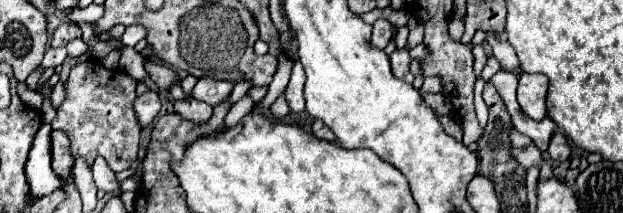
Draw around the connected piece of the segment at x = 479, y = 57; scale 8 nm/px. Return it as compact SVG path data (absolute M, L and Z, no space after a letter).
M474 46L472 52L474 52L474 73L478 78L480 78L480 74L482 74L484 66L486 66L486 60L488 60L488 58L486 58L482 46Z

